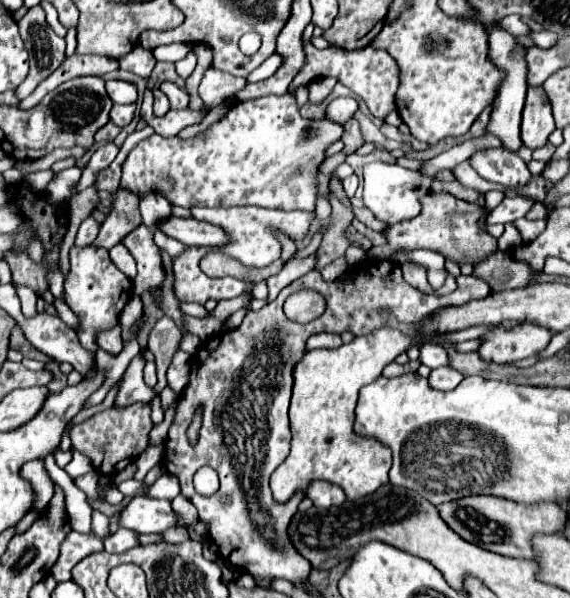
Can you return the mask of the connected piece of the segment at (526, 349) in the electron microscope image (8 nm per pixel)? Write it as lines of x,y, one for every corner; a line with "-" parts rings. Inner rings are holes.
521,323
511,329
495,327
481,335
481,345
477,349
483,361
491,363
511,363
517,359
527,359
543,351
553,333
535,323

